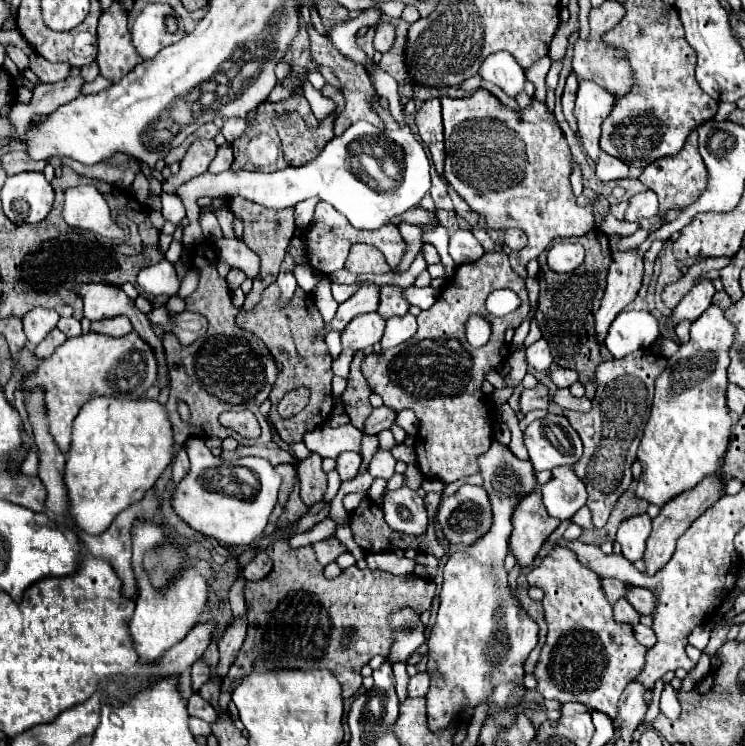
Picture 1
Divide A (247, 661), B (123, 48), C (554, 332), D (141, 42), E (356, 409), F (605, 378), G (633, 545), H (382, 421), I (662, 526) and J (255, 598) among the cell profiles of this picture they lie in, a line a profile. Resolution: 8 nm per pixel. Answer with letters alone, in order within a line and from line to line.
A J
B
C
D
E
F
G
H
I

